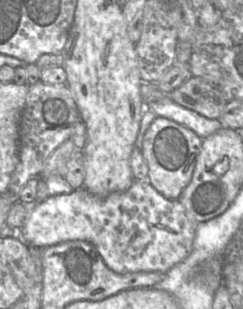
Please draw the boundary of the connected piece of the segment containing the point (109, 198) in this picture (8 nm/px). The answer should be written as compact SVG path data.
M134 180L126 191L112 192L105 197L92 194L82 187L68 194L48 196L41 203L24 205L29 206L29 212L20 238L26 244L36 248L47 248L66 241L87 241L94 246L106 266L118 274L140 271L166 273L192 251L198 224L187 216L178 199L165 198L148 180Z

